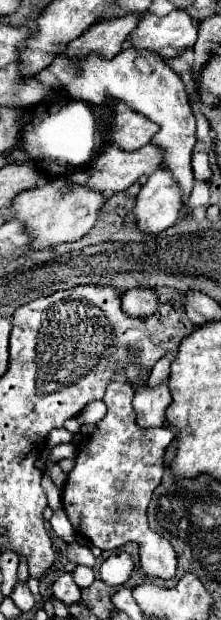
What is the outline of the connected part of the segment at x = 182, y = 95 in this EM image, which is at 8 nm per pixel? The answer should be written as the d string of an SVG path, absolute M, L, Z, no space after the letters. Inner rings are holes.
M134 47L118 53L114 59L90 55L86 57L86 61L76 61L58 55L48 67L48 71L52 71L58 77L62 87L76 101L102 105L106 99L118 99L124 101L132 111L142 113L144 117L154 121L160 127L160 131L152 137L150 143L162 149L162 167L166 167L172 173L174 181L180 185L182 203L188 203L190 191L194 187L190 159L196 143L196 119L192 115L182 79L162 61L162 57ZM76 67L80 67L82 73L76 73Z

